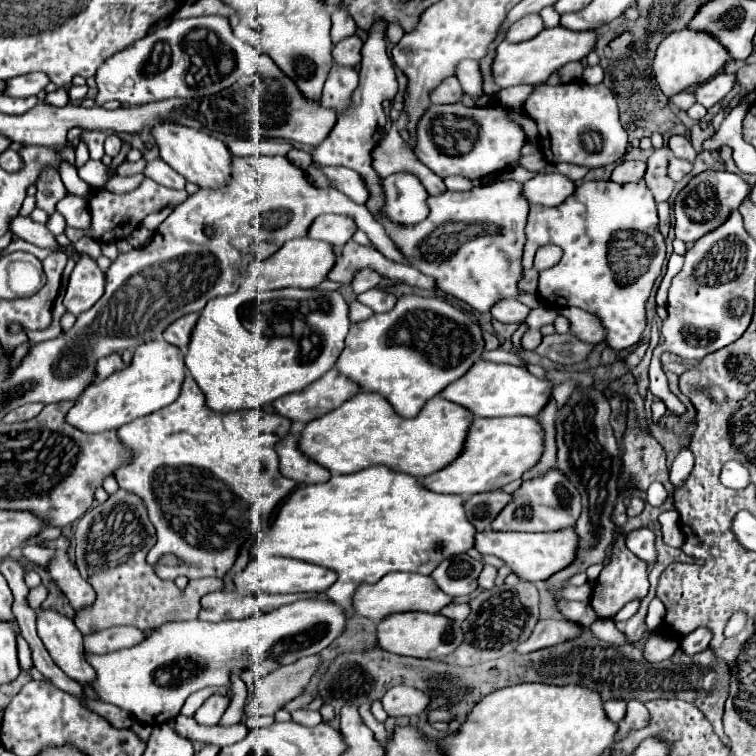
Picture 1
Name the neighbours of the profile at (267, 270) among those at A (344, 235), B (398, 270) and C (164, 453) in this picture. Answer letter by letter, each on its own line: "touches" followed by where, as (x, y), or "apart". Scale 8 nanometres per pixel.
A: touches (324, 241)
B: touches (335, 264)
C: apart

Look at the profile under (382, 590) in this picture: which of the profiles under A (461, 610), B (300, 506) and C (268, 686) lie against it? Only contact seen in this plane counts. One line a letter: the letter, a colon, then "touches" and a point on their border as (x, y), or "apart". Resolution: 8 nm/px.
A: touches (446, 605)
B: touches (379, 580)
C: apart

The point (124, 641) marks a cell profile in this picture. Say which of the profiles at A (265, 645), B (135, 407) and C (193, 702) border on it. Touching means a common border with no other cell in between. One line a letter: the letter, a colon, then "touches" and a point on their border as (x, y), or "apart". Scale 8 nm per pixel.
A: touches (117, 649)
B: apart
C: apart

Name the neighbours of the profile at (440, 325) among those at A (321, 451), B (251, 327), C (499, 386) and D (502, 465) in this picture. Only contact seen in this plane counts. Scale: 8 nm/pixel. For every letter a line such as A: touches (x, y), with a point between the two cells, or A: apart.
A: touches (392, 405)
B: touches (344, 345)
C: touches (461, 376)
D: apart

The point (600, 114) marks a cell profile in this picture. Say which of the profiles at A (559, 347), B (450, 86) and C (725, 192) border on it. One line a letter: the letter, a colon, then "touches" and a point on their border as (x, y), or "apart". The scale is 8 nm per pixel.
A: apart
B: apart
C: apart

